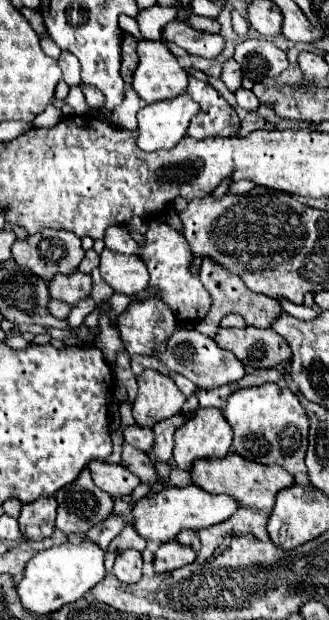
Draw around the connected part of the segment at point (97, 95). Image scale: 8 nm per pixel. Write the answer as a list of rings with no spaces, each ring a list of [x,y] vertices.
[[[81,84],[81,90],[83,90],[83,94],[85,94],[85,100],[87,100],[87,104],[91,106],[91,108],[103,108],[103,104],[105,104],[105,96],[103,96],[103,92],[99,92],[97,88],[91,88],[91,86],[85,86],[85,84]]]

